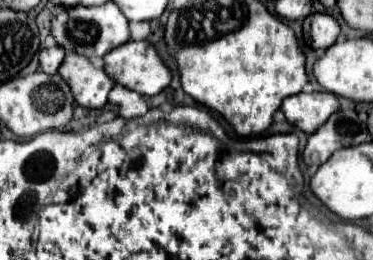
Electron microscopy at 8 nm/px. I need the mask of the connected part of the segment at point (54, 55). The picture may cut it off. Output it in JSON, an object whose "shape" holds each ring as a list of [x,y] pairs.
{"shape":[[[53,45],[53,47],[41,51],[39,63],[41,63],[41,69],[43,69],[43,71],[47,71],[49,75],[53,75],[53,73],[61,67],[63,59],[65,59],[65,51],[63,51],[59,45]]]}

